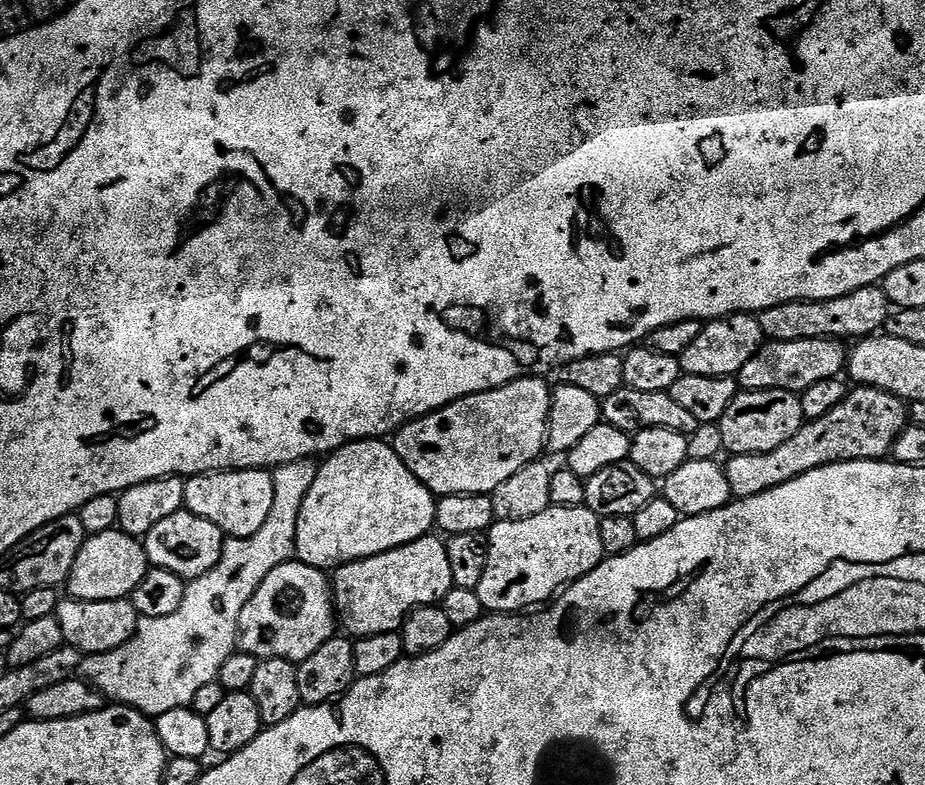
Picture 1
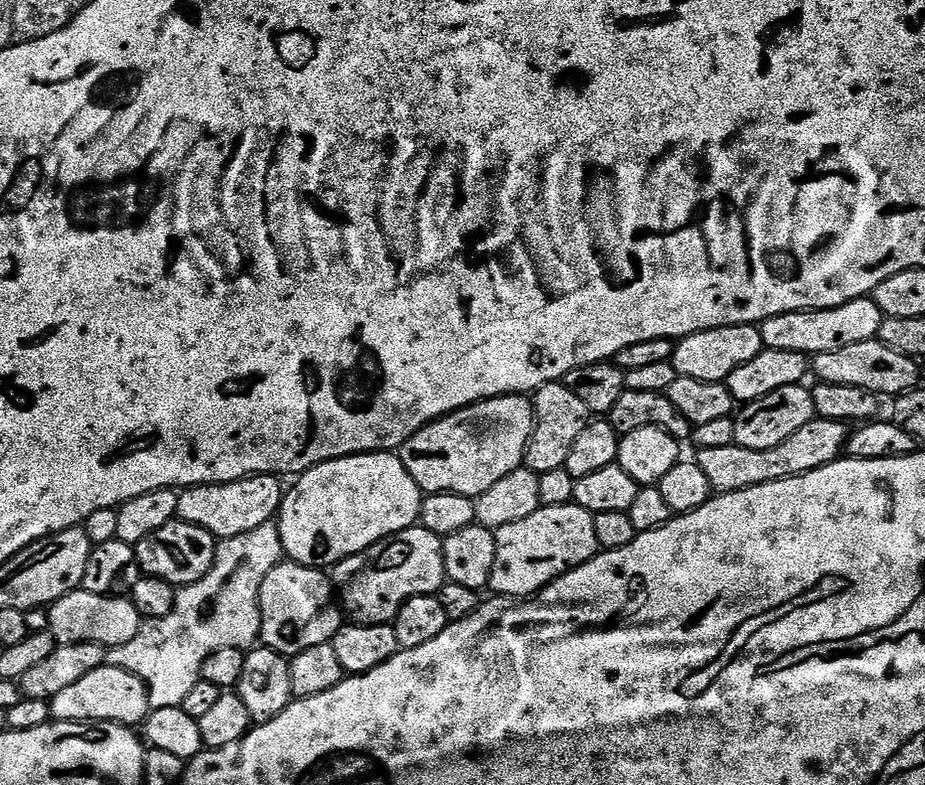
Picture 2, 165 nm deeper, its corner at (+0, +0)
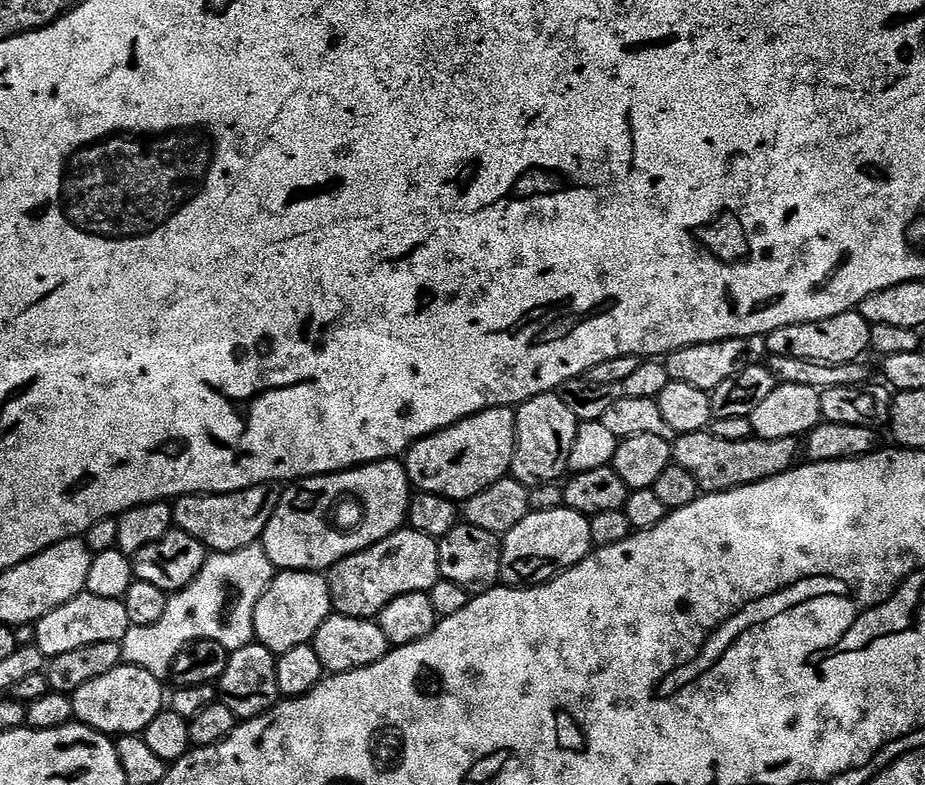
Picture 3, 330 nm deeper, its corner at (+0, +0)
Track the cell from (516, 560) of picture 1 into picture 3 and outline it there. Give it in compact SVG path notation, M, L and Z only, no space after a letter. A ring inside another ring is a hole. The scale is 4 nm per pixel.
M559 508L558 510L546 510L545 512L529 511L526 518L522 518L522 522L518 522L518 526L514 526L514 530L504 533L502 537L502 570L500 571L501 581L508 586L535 586L538 584L546 584L553 576L558 576L562 572L568 571L568 569L580 564L588 557L588 553L593 551L594 545L590 538L590 519L589 517L578 514L574 510L569 508Z

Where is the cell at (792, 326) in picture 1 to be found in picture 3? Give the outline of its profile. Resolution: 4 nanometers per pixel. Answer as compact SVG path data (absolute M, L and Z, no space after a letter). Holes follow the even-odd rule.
M859 310L838 314L818 322L806 322L794 326L782 326L769 332L766 337L769 353L782 358L806 358L810 362L823 364L855 364L872 346L872 325L862 318Z

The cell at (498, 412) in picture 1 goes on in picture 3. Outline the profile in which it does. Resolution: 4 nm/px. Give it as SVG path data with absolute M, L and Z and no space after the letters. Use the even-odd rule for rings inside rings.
M487 408L473 416L467 416L457 424L451 424L440 432L423 436L416 441L406 453L408 479L413 489L445 496L457 502L474 498L474 494L482 494L486 486L494 486L494 482L505 479L512 471L512 459L516 449L516 414L512 408Z

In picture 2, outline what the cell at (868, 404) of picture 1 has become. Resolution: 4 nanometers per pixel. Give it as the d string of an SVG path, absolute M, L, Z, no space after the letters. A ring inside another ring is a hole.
M814 419L802 430L790 434L786 442L778 442L770 450L746 450L741 444L730 446L714 446L699 449L694 462L702 466L706 478L710 478L713 493L723 494L746 490L750 486L762 486L766 482L778 482L786 478L804 476L808 472L818 470L822 466L832 464L841 459L850 435L849 425L837 420Z

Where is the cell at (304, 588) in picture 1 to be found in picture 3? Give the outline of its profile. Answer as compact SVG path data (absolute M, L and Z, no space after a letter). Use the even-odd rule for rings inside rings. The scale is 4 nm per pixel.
M284 570L272 577L271 586L262 594L254 610L255 639L277 654L294 650L294 646L311 644L318 634L318 626L322 626L331 615L332 599L327 575Z

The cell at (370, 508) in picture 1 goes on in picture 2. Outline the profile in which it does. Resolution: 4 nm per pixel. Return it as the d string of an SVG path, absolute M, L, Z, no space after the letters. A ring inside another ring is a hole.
M395 451L390 452L360 452L356 456L343 456L337 460L330 462L322 462L318 466L314 466L309 472L303 473L299 477L300 480L291 489L285 491L284 501L280 504L278 513L278 527L282 534L282 546L284 547L284 555L291 563L301 564L307 568L318 568L321 570L331 570L337 564L343 562L346 558L350 558L354 554L364 552L370 546L374 546L380 540L387 540L389 536L398 534L407 528L417 527L420 519L420 508L424 504L424 496L419 486L414 482L414 478L410 478L410 470L406 470L406 466L401 462L399 455Z

